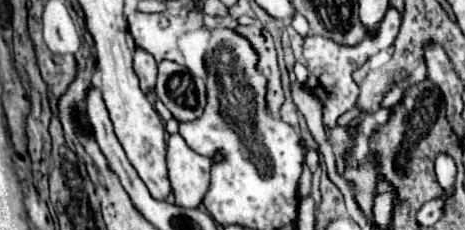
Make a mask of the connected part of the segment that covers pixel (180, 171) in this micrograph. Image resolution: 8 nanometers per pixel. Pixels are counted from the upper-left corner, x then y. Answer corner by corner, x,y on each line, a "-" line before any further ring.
171,134
167,142
169,180
175,194
175,204
197,208
209,188
211,160
195,154
181,134

